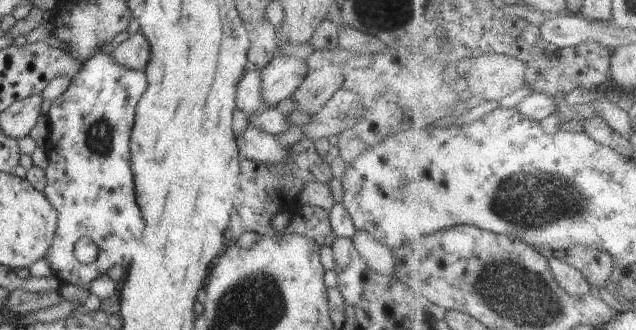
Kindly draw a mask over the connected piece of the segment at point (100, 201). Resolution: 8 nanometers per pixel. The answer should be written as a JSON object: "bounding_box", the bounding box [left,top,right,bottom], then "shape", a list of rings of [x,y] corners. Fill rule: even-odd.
{"bounding_box":[42,52,146,289],"shape":[[[99,52],[81,63],[81,68],[72,75],[67,89],[51,101],[47,112],[49,136],[45,147],[48,159],[44,169],[46,186],[42,194],[55,208],[57,222],[51,246],[47,248],[44,258],[53,274],[63,280],[63,284],[72,283],[80,289],[88,289],[99,274],[105,274],[114,265],[127,268],[133,252],[136,254],[141,250],[141,232],[145,224],[135,199],[128,144],[134,109],[146,86],[144,70],[125,68],[117,64],[111,54]],[[79,238],[89,238],[97,247],[97,257],[91,264],[81,264],[73,256],[74,245]]]}

